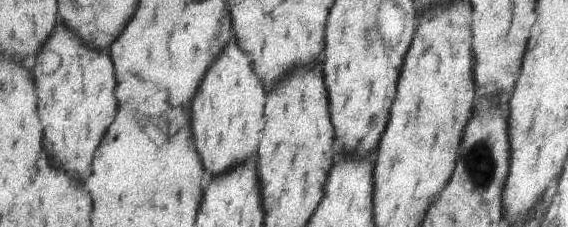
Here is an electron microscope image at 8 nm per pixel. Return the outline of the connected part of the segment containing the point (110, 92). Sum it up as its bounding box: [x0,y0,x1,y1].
[34,24,118,178]

